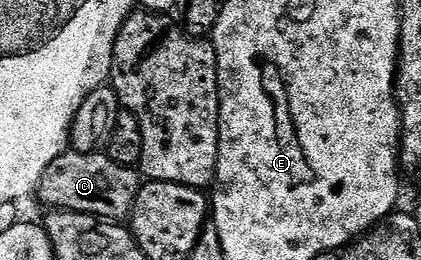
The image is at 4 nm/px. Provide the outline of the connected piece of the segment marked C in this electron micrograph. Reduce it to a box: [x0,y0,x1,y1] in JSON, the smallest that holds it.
[38,149,141,221]

